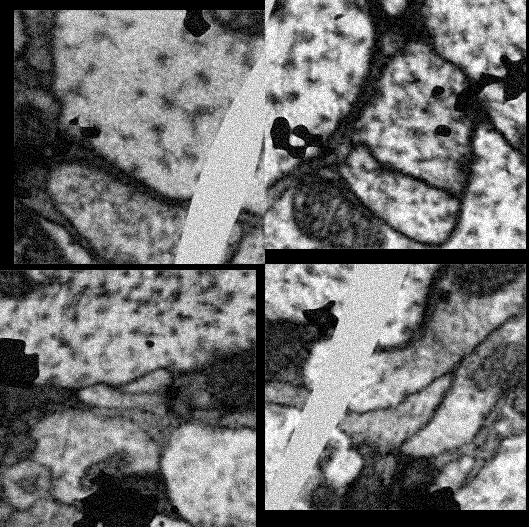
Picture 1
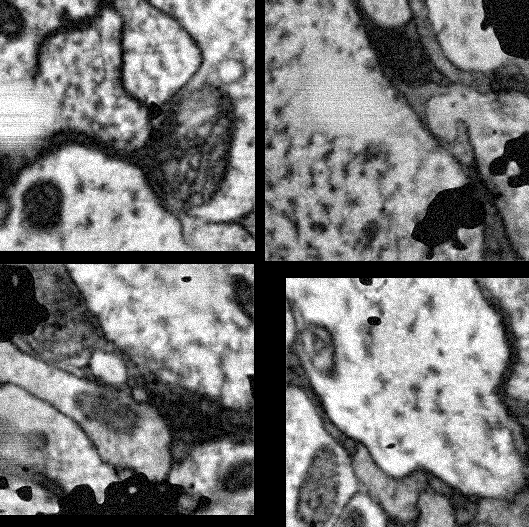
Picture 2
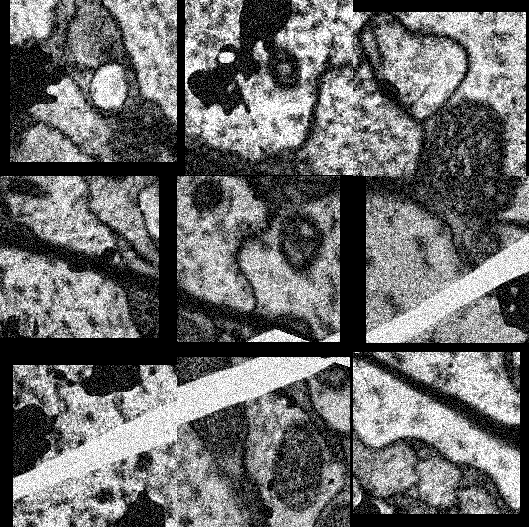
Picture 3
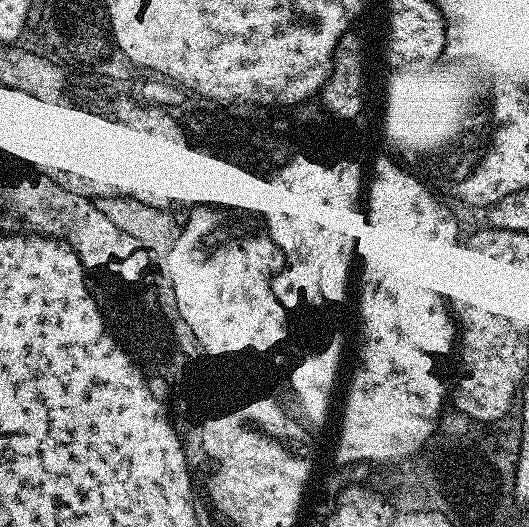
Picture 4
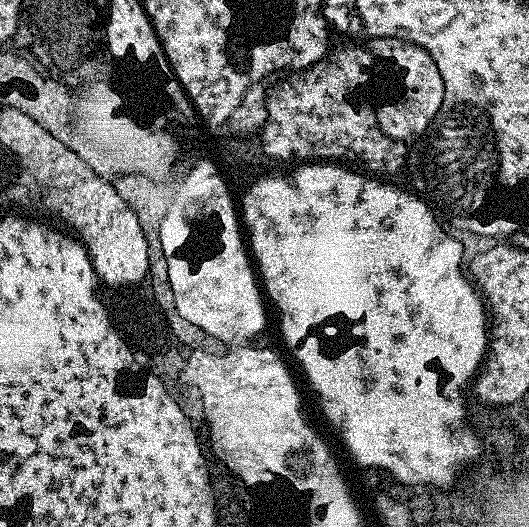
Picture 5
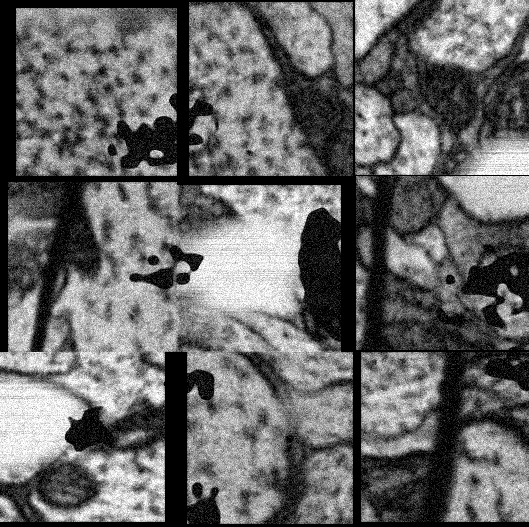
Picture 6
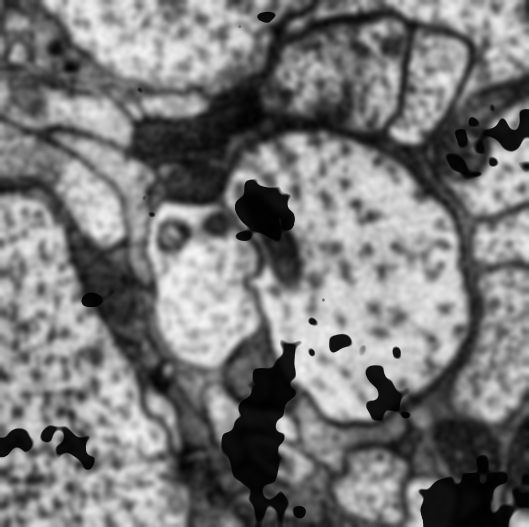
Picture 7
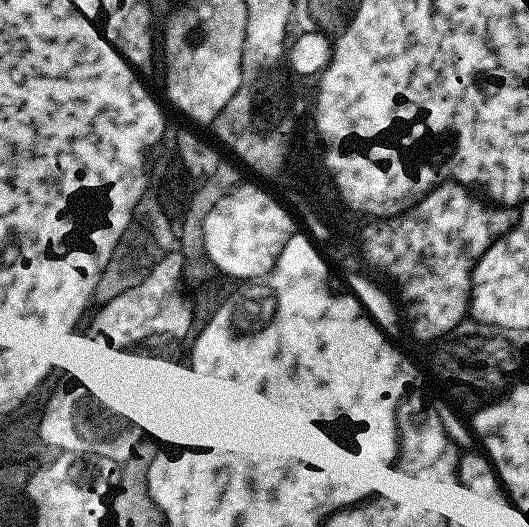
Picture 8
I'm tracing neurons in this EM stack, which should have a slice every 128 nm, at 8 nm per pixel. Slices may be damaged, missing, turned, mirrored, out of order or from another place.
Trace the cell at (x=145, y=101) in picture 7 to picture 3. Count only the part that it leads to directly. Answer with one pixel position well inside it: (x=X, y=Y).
(x=109, y=87)

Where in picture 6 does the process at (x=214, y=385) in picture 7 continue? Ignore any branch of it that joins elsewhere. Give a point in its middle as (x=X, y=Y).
(x=433, y=241)

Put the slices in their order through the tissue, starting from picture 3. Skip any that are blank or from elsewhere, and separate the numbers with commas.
3, 8, 2, 5, 4, 1, 7, 6

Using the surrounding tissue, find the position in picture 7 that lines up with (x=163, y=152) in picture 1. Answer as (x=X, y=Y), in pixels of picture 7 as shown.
(x=441, y=318)

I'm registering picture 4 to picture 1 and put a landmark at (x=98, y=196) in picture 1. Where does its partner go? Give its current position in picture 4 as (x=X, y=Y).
(x=468, y=386)

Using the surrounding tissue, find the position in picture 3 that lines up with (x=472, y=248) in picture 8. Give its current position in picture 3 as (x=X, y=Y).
(x=367, y=101)

